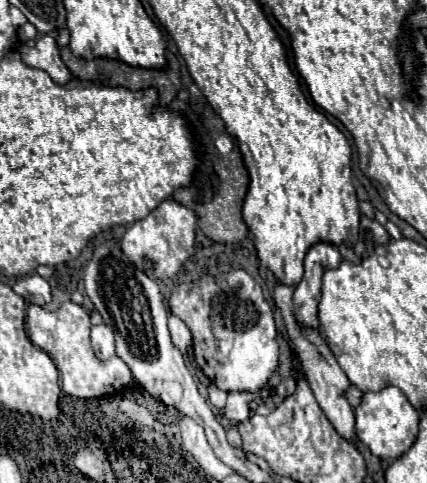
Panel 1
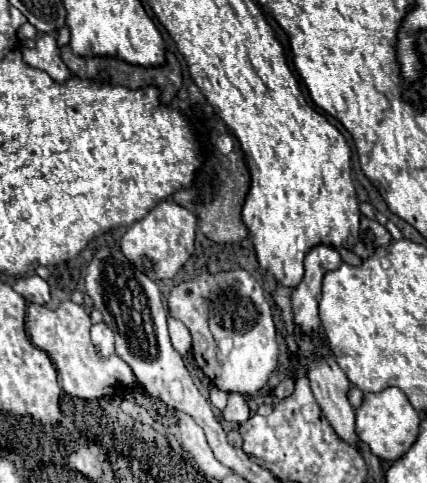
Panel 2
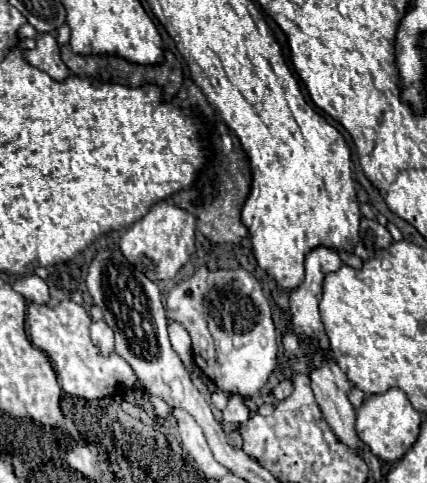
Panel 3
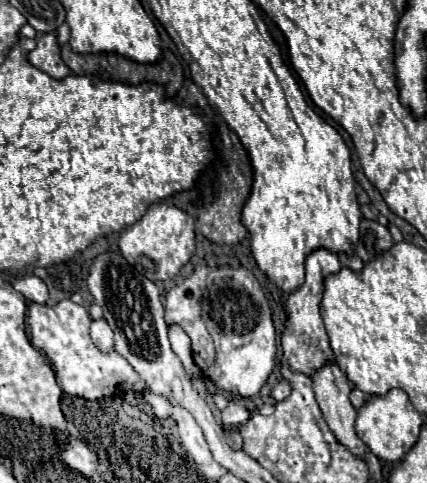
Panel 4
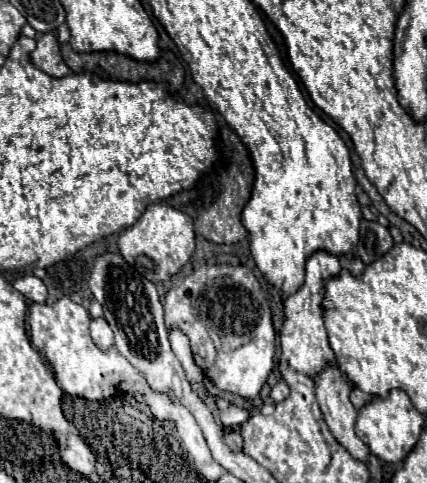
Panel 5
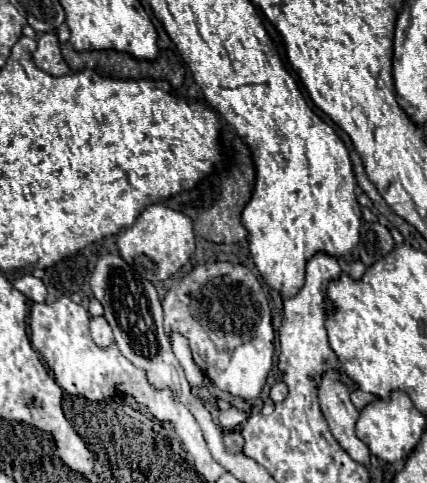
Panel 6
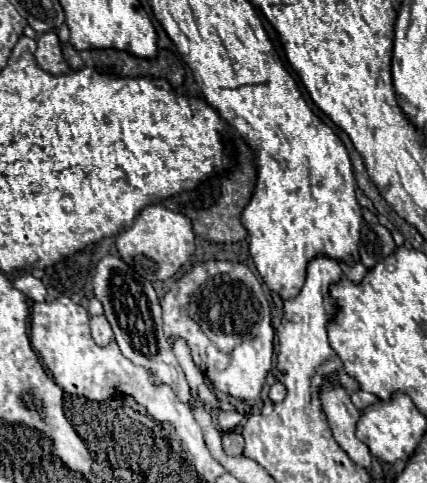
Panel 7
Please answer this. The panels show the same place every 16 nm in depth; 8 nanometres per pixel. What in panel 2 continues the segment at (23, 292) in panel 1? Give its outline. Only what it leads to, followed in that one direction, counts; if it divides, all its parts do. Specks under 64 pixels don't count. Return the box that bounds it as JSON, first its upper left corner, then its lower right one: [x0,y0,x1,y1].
[12,274,50,306]

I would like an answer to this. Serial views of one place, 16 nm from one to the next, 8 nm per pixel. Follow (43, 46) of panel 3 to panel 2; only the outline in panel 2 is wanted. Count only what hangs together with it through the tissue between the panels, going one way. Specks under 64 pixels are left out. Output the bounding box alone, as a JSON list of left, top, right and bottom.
[20,34,72,84]

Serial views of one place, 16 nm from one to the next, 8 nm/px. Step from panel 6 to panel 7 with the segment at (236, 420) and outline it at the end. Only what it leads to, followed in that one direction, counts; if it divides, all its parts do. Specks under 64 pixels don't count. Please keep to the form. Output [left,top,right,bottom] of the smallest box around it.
[218,410,244,432]

